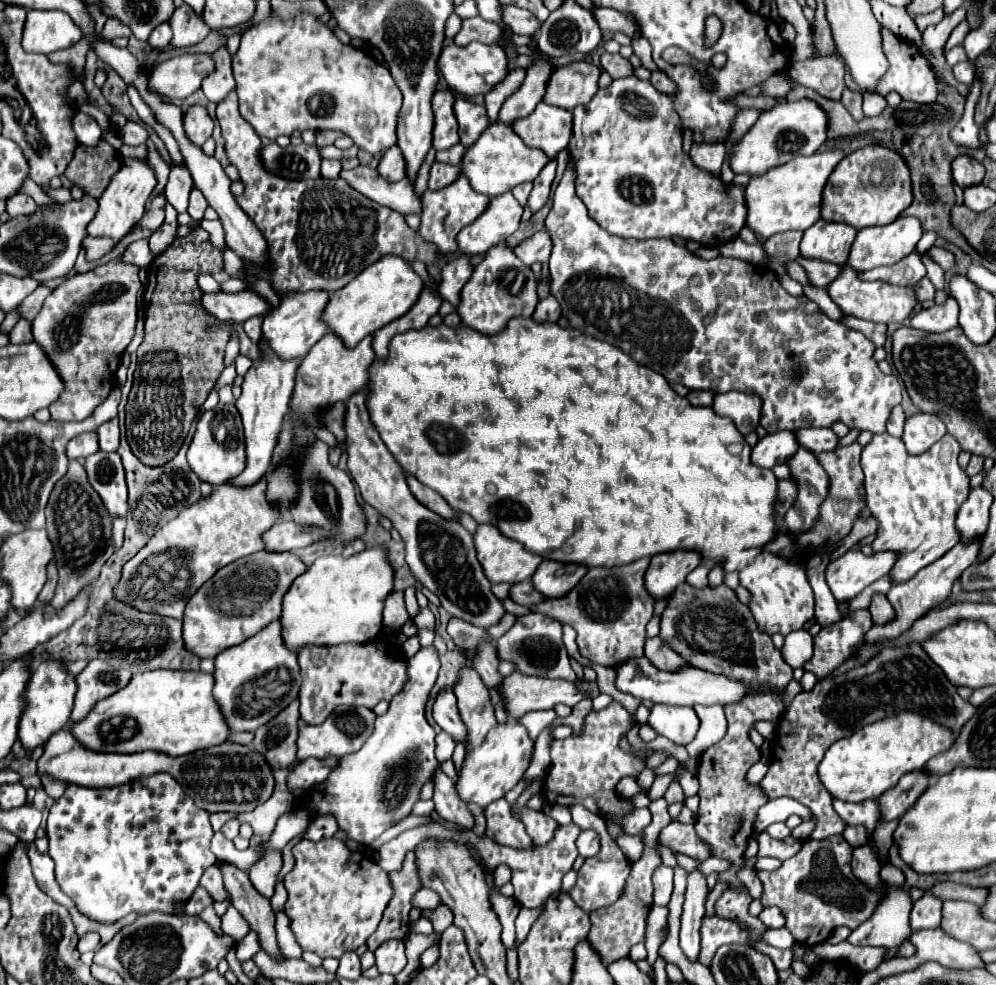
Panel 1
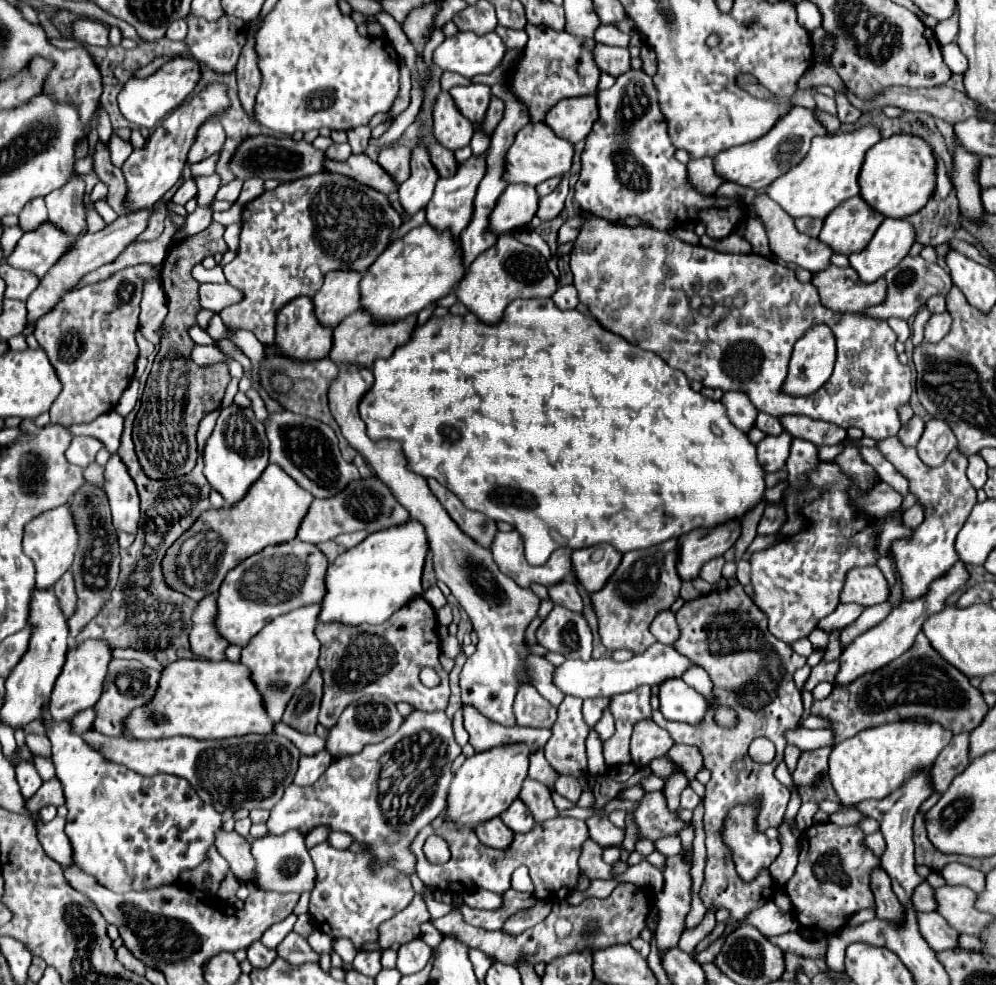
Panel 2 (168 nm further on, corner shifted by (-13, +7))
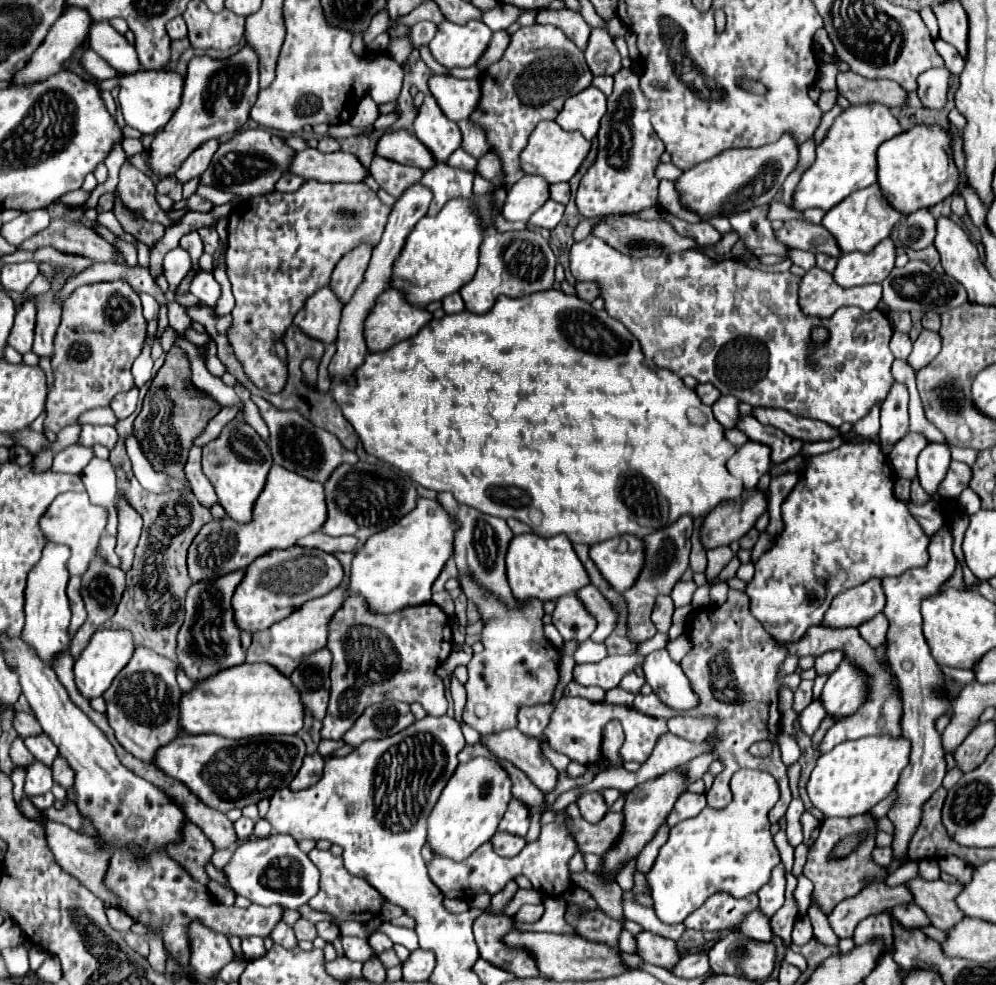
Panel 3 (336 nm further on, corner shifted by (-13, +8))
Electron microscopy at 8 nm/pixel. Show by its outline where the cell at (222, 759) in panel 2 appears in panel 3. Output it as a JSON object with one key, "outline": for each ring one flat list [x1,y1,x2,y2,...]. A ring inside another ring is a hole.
{"outline":[[183,734,159,748,155,764,167,772,167,776,191,788,191,792,195,792,195,796,199,796,207,806,227,812,231,808,243,808,251,802,259,802,263,796,275,794,279,788,287,788,299,772,303,758,305,742,299,736,231,740,215,734]]}

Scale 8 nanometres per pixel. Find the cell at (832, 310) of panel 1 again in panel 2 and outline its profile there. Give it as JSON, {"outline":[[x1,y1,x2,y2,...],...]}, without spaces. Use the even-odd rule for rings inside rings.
{"outline":[[907,255,895,269,891,269,885,275,885,281,889,285,887,299,881,305,875,305,871,309,865,309,863,315,875,317,875,319,889,319,889,317,909,319,909,317,913,317,919,311,919,307,925,305,925,301,931,295,935,295,935,293,945,295,951,289,951,277,949,277,949,273,945,269,941,269,937,263,929,263,923,257,919,257,919,255,917,257]]}

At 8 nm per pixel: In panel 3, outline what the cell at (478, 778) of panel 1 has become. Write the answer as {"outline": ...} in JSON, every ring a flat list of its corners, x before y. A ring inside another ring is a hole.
{"outline":[[473,758,467,764,459,764,427,818,427,844,431,852,455,862,469,858,497,832,499,820,503,818,509,800,511,780,495,760]]}

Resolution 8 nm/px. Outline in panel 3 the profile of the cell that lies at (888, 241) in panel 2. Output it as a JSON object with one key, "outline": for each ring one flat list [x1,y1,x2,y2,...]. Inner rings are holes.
{"outline":[[891,238,879,242,873,252,851,252,839,256,833,270,833,280,841,288,853,288,863,284,881,284,893,270,895,264,895,246]]}

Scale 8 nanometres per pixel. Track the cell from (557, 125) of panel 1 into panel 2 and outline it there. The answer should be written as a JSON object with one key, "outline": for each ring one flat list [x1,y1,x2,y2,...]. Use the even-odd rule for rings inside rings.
{"outline":[[573,97,553,105,543,119,557,137,567,137,571,143,579,143,587,137,597,119,595,97]]}

